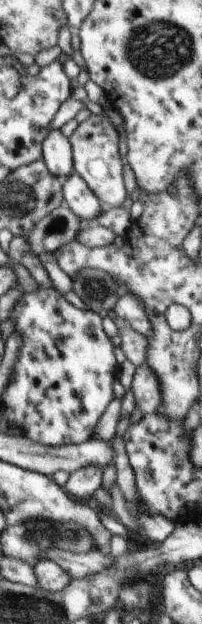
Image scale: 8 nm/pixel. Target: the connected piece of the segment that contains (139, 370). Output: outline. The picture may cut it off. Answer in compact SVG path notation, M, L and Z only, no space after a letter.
M147 364L136 367L136 373L129 390L135 396L137 410L144 416L157 412L163 404L161 384L159 384L155 372Z

